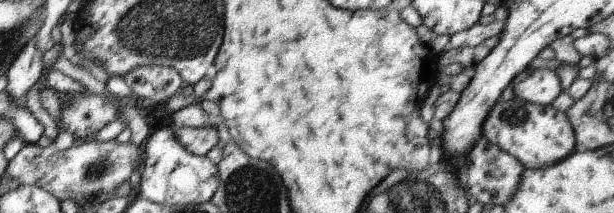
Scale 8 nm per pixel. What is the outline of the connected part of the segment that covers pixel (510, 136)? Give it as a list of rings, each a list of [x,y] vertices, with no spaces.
[[[512,97],[507,101],[496,101],[484,118],[481,135],[502,152],[514,156],[523,169],[548,168],[575,151],[572,126],[564,112],[557,111],[550,104],[540,106]]]

